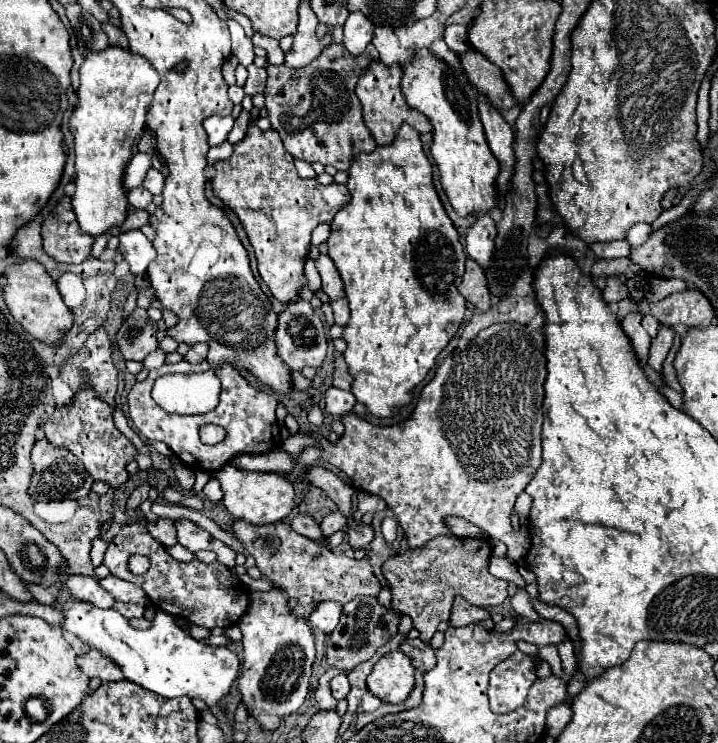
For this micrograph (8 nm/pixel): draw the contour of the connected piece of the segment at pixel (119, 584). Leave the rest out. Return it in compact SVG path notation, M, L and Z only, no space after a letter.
M117 576L103 578L101 586L113 596L115 602L135 602L135 604L141 604L141 606L147 604L147 596L139 586L127 582L127 580L121 580Z

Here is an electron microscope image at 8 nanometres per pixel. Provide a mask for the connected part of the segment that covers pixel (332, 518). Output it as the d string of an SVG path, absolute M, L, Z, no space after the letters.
M331 512L321 520L321 530L329 538L333 532L345 528L345 516L341 512Z

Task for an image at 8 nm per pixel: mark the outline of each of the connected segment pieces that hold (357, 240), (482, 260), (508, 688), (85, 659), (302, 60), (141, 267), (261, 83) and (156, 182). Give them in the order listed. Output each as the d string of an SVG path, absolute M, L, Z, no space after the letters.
M403 124L395 136L395 140L387 146L377 146L371 154L357 154L353 158L353 164L349 168L349 182L347 182L347 188L349 188L349 194L351 194L351 200L345 204L345 208L341 208L333 222L331 222L331 236L327 238L327 246L329 246L329 256L331 260L335 262L339 274L341 274L341 280L345 284L345 292L347 292L347 300L349 300L349 308L351 308L351 320L349 324L345 326L343 330L343 340L347 342L347 350L345 350L345 360L349 364L349 372L351 376L355 378L353 380L353 396L357 398L357 402L365 404L367 410L373 414L373 416L379 416L379 418L389 418L393 414L399 412L401 406L409 404L411 402L411 390L421 382L425 380L427 372L431 370L431 366L435 364L435 358L437 354L447 346L447 342L455 336L459 324L463 322L463 314L465 314L465 298L459 294L457 286L461 284L461 276L465 272L465 250L463 250L463 244L461 244L461 238L453 226L453 222L449 220L437 192L435 192L435 186L433 186L433 168L431 168L431 162L427 160L425 152L423 152L423 146L421 146L421 140L419 140L419 132L415 128L411 128L409 124Z
M479 216L475 224L469 228L469 234L465 236L467 254L483 268L489 268L489 264L493 262L495 236L497 236L495 222L489 216Z
M515 652L491 670L489 702L495 712L517 710L527 700L527 690L535 682L535 660Z
M89 650L87 654L81 654L77 658L77 664L89 678L97 676L103 682L117 682L117 680L125 678L125 676L121 676L121 668L117 668L115 664L109 664L109 660L105 660L105 656L101 656L99 652L93 652L93 650Z
M301 2L299 6L299 26L295 34L293 48L285 54L285 64L291 68L301 68L317 58L323 48L333 42L331 30L325 36L317 36L317 16L313 14L309 2Z
M129 230L119 234L119 252L129 264L131 274L143 274L149 264L157 258L153 244L143 236L141 230Z
M251 64L247 70L249 70L249 78L247 78L245 86L243 86L245 94L253 96L253 94L257 94L257 92L263 92L263 90L265 90L265 82L267 82L267 72L265 72L265 68L259 68L259 66Z
M151 168L149 172L147 172L147 178L145 178L145 182L143 182L143 186L151 192L151 194L161 194L161 190L163 190L163 174L159 172L159 170L155 170L155 168Z

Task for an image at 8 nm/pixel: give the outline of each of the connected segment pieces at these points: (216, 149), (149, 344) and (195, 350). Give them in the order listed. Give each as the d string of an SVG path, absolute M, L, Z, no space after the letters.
M223 142L219 146L213 146L209 150L209 164L215 164L217 160L227 160L233 154L233 146L229 142Z
M135 308L121 324L115 342L125 360L143 362L143 358L157 350L157 324L149 320L147 310Z
M195 344L195 346L189 348L189 352L183 358L191 364L199 364L199 362L205 360L205 356L207 356L207 346L205 344Z

